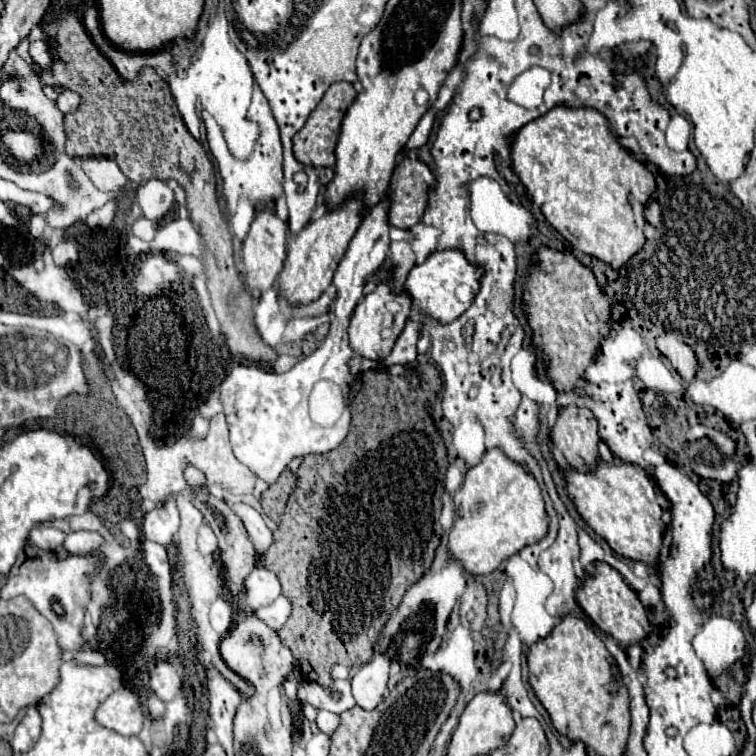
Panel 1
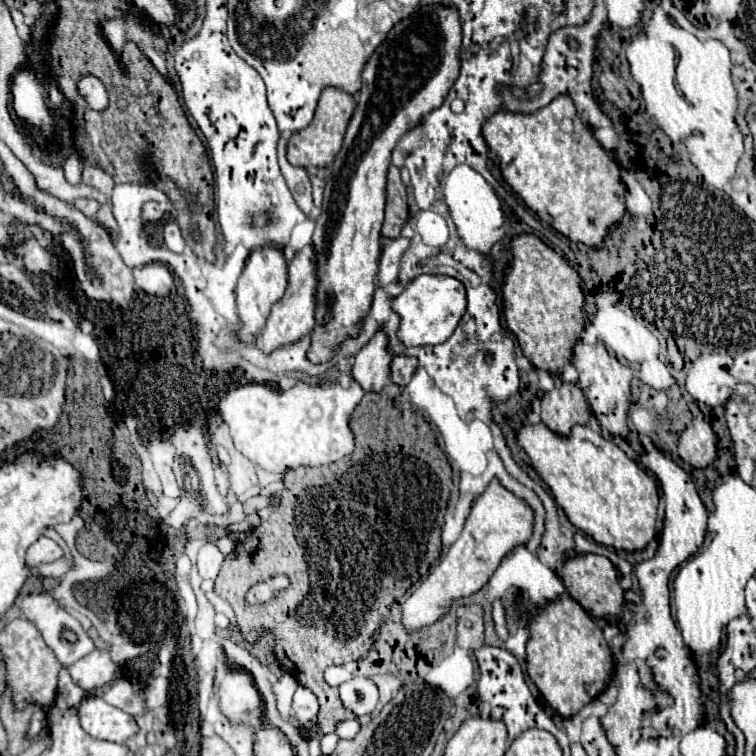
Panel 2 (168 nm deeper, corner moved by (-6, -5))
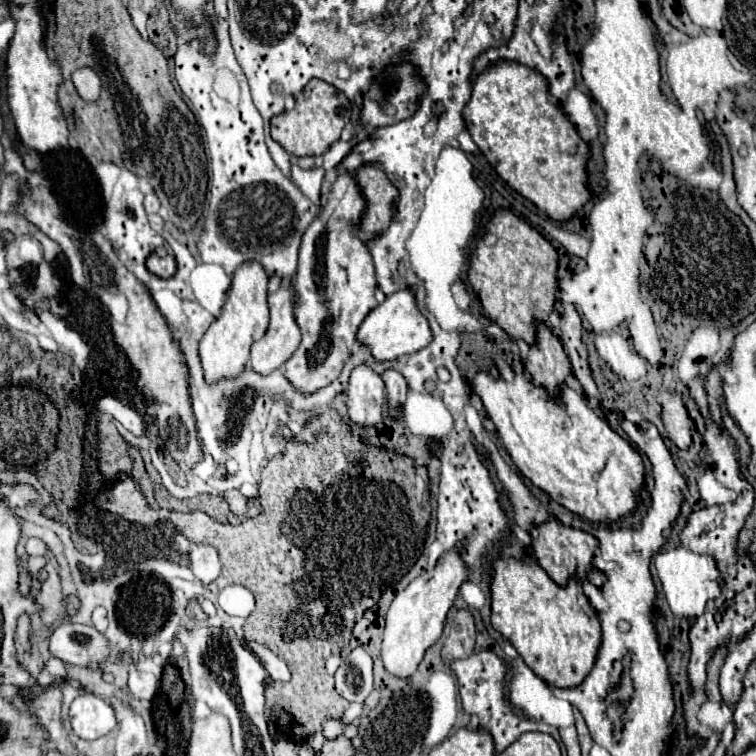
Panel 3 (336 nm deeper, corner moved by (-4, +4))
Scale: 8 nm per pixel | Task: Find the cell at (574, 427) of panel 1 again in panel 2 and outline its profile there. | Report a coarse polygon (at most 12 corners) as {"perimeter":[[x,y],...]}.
{"perimeter":[[575,383],[541,395],[541,419],[559,435],[589,423]]}

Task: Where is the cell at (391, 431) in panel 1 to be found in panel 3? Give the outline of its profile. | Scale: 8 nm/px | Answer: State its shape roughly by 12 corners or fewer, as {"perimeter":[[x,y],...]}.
{"perimeter":[[329,408],[265,466],[263,512],[97,506],[217,548],[257,606],[295,740],[349,702],[325,660],[423,554],[425,466]]}

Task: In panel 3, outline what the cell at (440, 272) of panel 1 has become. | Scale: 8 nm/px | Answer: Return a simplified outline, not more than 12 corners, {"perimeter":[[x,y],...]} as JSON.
{"perimeter":[[413,288],[387,296],[357,332],[377,360],[429,346]]}

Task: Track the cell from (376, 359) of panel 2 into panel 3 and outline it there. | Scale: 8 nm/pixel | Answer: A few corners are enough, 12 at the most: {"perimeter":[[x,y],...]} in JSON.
{"perimeter":[[367,364],[353,368],[349,418],[375,426],[385,398],[383,378]]}

